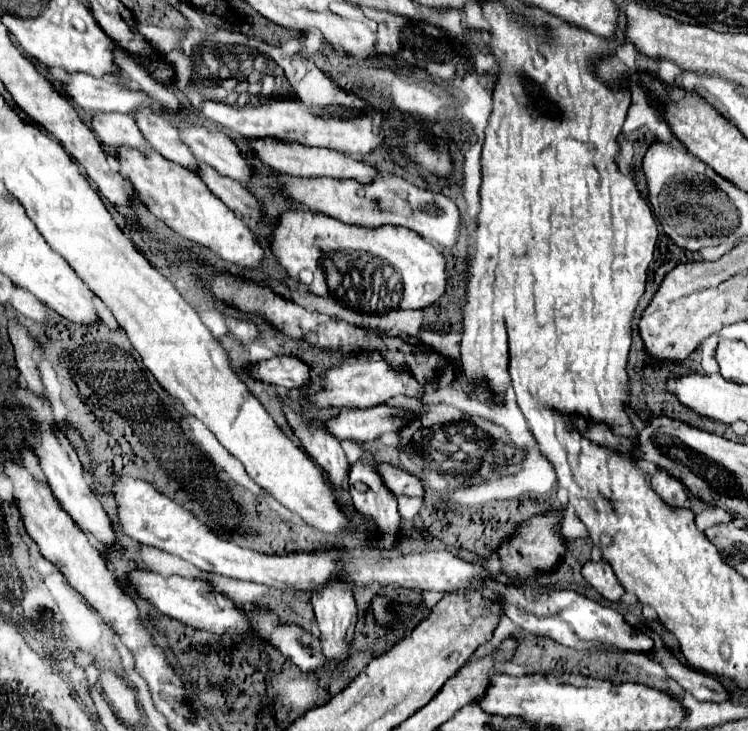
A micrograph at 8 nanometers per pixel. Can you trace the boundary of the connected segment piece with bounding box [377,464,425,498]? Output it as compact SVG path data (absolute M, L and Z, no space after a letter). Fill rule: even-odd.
M377 464L377 468L381 470L381 478L385 486L389 486L393 494L407 494L407 496L419 496L419 498L425 494L423 482L417 476L409 474L407 470L395 468L391 464Z

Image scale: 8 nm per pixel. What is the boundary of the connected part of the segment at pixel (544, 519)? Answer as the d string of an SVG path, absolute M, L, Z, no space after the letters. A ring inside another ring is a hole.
M551 512L551 514L535 516L519 526L513 540L499 548L499 558L503 562L503 570L505 570L507 578L513 578L513 582L523 582L535 570L551 570L557 564L559 556L565 554L565 540L559 534L561 520L563 520L561 514ZM531 564L535 564L535 566L531 566Z

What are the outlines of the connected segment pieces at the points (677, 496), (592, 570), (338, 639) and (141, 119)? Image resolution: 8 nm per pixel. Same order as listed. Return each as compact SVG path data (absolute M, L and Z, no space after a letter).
M659 468L651 476L651 486L665 502L669 502L669 506L683 506L687 502L687 488L685 488L685 484L679 478L671 476L667 470Z
M601 560L601 562L587 562L583 566L583 576L609 602L619 602L621 596L625 594L625 590L619 584L613 568L605 560Z
M329 582L325 588L321 588L317 594L313 594L313 608L317 616L319 626L319 640L321 640L321 652L329 662L343 662L349 658L349 646L353 640L353 630L357 622L357 608L353 600L353 592L345 582Z
M145 110L145 114L133 116L133 118L153 150L157 150L167 160L171 160L179 166L185 166L191 172L197 172L199 164L191 152L191 148L181 140L177 128L169 126L169 122L163 120L163 116L149 114L149 110Z

